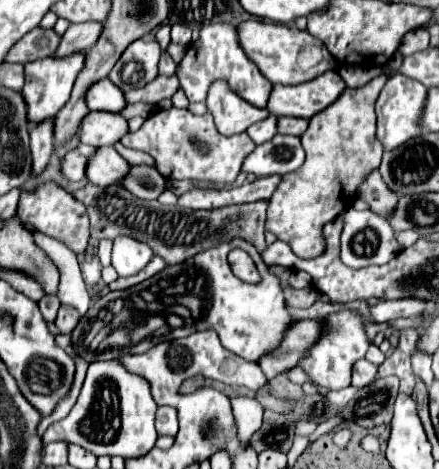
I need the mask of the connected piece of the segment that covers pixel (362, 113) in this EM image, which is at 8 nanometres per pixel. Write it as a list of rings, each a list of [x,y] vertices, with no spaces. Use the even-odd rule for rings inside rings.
[[[381,74],[373,78],[373,82],[367,82],[367,86],[361,86],[361,90],[345,88],[333,106],[321,110],[321,114],[315,114],[309,120],[305,134],[301,134],[307,158],[299,170],[283,176],[269,200],[265,230],[287,242],[301,258],[323,254],[325,242],[321,228],[355,202],[357,186],[381,162],[383,148],[375,138],[375,100],[385,82],[387,76]]]

